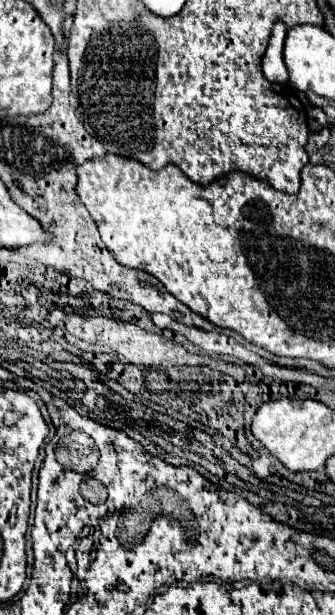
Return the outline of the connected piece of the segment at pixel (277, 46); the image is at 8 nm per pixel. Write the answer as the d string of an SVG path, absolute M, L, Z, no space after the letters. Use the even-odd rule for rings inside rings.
M279 21L273 25L273 35L269 39L269 47L263 57L263 73L269 81L275 83L287 83L287 69L283 63L283 41L285 41L285 23Z

